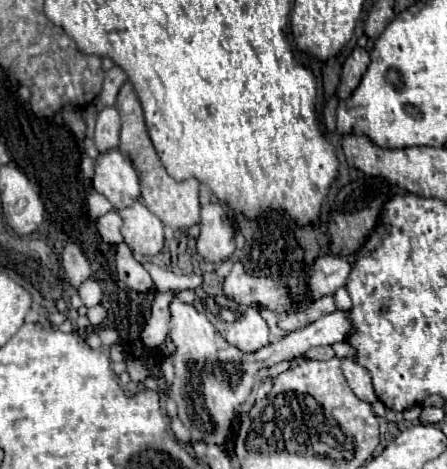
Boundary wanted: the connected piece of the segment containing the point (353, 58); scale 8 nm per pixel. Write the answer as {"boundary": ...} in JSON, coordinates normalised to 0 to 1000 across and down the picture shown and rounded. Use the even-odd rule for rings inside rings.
{"boundary":[[[792,102],[787,115],[774,124],[774,132],[765,141],[765,154],[761,154],[761,179],[756,179],[756,192],[752,192],[761,213],[779,211],[792,196],[810,158],[819,154],[823,136],[828,136],[823,111],[814,102]]]}

